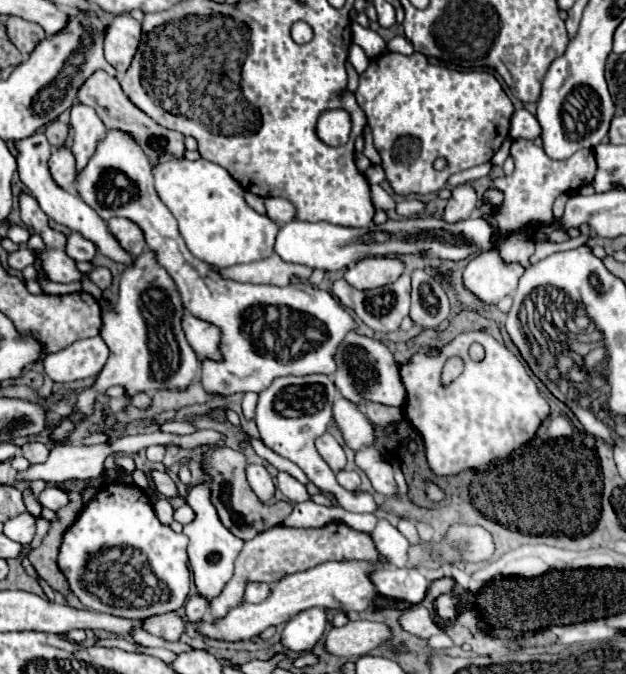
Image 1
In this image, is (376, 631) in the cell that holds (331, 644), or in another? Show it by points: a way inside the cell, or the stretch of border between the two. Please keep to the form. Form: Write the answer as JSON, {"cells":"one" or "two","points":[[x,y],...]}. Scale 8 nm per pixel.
{"cells":"one","points":[[353,632]]}

